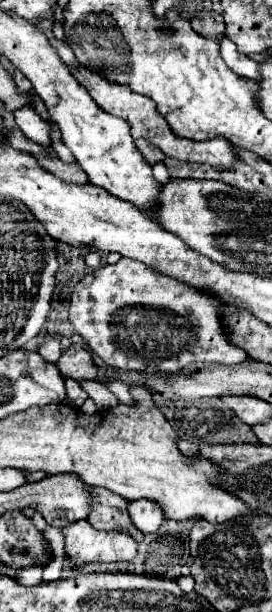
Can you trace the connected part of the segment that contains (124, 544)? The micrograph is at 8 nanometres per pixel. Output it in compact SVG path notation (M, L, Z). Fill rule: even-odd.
M75 521L63 529L65 553L73 565L87 563L119 563L133 561L137 555L137 541L125 533L105 533L93 529L89 521Z

